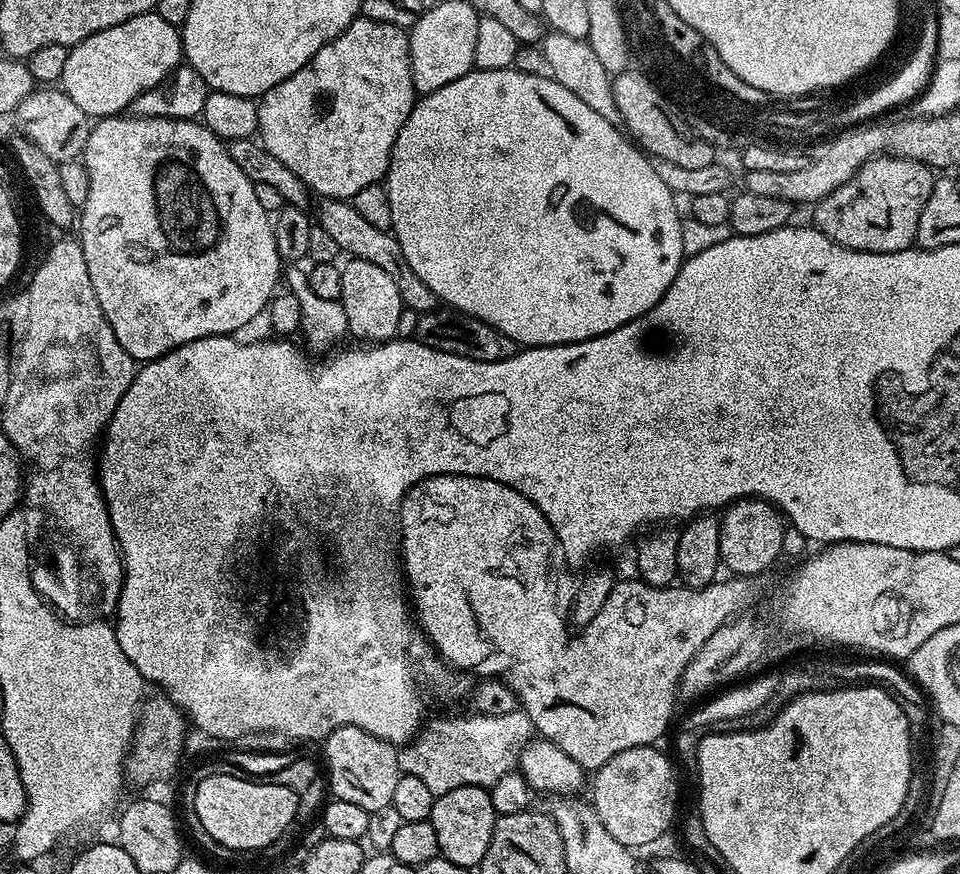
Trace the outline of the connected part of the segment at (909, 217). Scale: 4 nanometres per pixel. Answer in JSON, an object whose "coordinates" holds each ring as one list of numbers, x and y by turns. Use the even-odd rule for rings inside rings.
{"coordinates":[[887,154,868,160,838,190,814,206,815,227,843,248,859,252,907,252,916,244,918,218,934,179,933,169,920,160]]}

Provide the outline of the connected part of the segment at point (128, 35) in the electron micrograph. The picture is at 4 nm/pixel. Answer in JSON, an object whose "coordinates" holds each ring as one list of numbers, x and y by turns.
{"coordinates":[[153,10,130,18,118,26,110,26,110,30,90,34,90,38,71,45,59,83,62,85,62,91,71,98,74,106,84,111,85,116,89,118,115,116,131,109,134,98,138,98,147,88,153,88,164,80,176,69,181,60,182,36,177,25,166,22]]}

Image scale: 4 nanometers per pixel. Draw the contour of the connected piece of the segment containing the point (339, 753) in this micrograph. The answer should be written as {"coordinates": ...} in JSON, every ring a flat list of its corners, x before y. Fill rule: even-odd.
{"coordinates":[[351,724,329,732,322,747,324,747,324,756,328,759,328,780,332,783,331,795,335,799,342,802,355,802,358,806,362,806,362,810,370,814,377,814,376,812,382,811,383,808,387,809,391,805,394,798,394,786,398,786,398,778,402,774,399,768,398,752,393,745]]}

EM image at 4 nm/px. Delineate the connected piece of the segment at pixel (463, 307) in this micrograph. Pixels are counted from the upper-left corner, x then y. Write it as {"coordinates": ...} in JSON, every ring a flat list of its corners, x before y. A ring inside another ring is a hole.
{"coordinates":[[513,67,473,70,450,82,450,86,442,86,442,90,421,95,413,104,412,113,392,147,386,187,392,215,390,231,398,246,402,246,402,254,406,254,410,270,426,282,437,301,444,300,440,302,447,307,502,330,506,338,514,338,517,346,545,348,547,344,577,344,626,326,631,320,649,312,664,297,686,259,682,250,682,212,680,216,676,209,677,197,668,189,666,182,654,174,652,160,617,125,606,122,606,118,590,110,582,98,570,94,566,86,544,74,517,72],[468,148,528,148,528,152,508,156,504,164,500,164,500,160,488,160,488,188,480,188,480,196,476,196,476,232,468,232,468,200,464,200,464,212,460,212,460,184,468,188]]}

